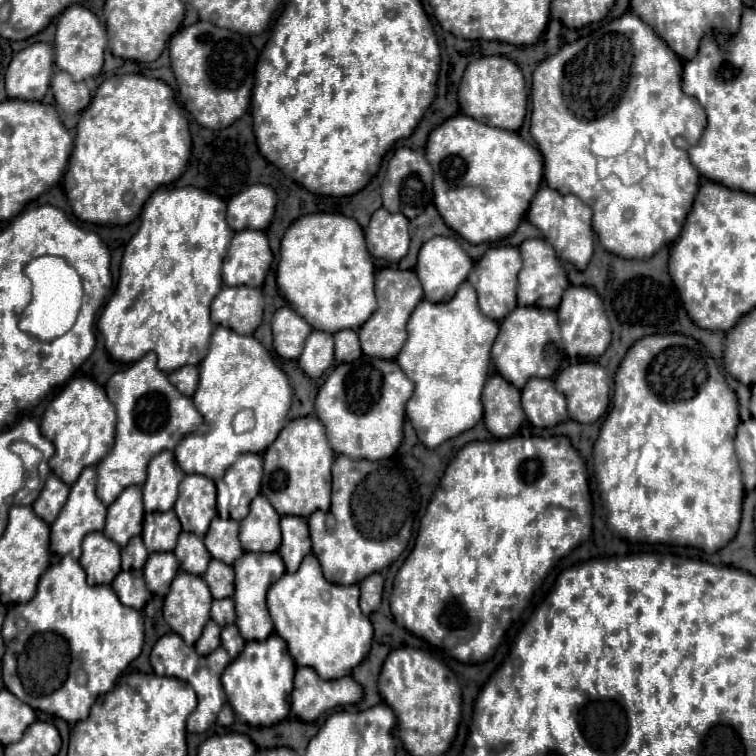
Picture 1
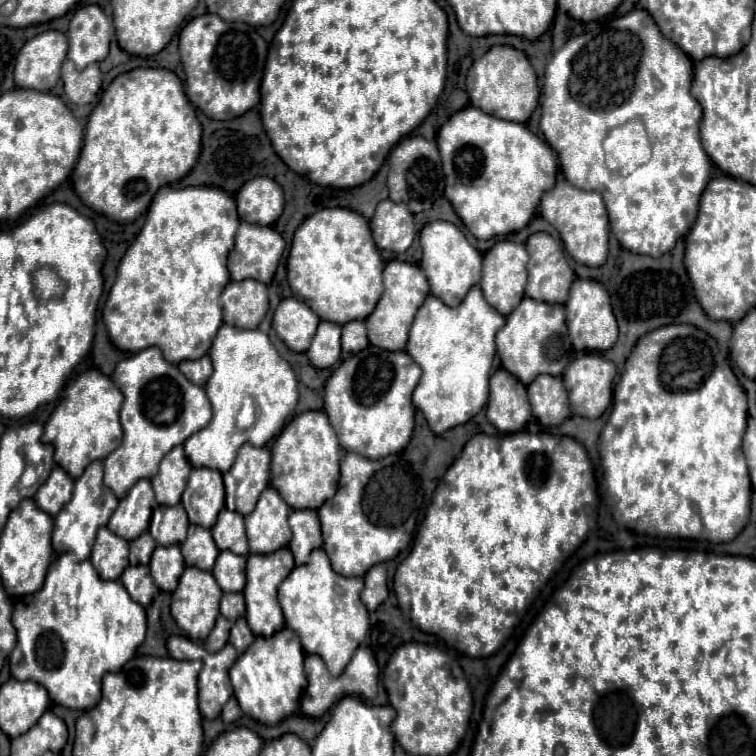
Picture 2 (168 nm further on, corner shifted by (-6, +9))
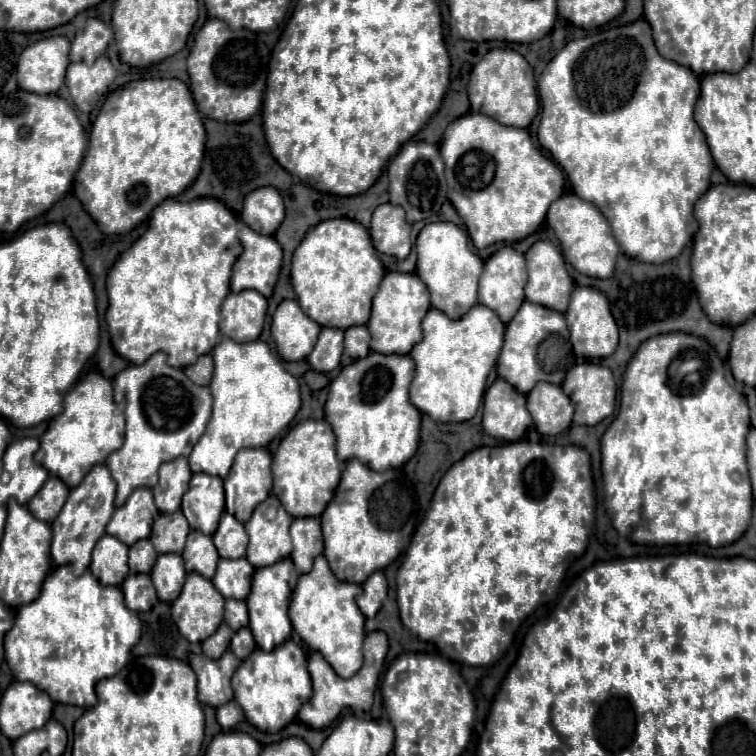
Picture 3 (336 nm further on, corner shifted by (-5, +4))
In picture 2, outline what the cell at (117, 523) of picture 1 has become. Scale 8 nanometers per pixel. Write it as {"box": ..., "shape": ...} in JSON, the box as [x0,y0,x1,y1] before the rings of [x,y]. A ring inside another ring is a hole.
{"box":[107,480,155,540],"shape":[[[139,480],[125,498],[119,500],[117,510],[113,512],[107,528],[125,540],[133,540],[135,536],[147,530],[151,520],[151,510],[155,504],[153,488],[149,480]]]}

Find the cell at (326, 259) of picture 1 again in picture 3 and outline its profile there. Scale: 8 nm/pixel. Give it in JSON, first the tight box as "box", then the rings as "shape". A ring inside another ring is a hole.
{"box":[292,219,386,329],"shape":[[[328,219],[318,223],[302,239],[292,257],[292,287],[298,303],[308,317],[324,327],[348,329],[366,325],[370,319],[372,299],[386,275],[370,233],[352,219]]]}

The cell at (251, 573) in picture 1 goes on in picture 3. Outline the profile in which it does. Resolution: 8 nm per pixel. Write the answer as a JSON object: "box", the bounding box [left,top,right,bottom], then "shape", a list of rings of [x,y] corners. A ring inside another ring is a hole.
{"box":[246,559,300,651],"shape":[[[282,559],[270,567],[262,567],[254,575],[252,591],[246,599],[246,603],[248,603],[248,613],[250,613],[250,631],[254,633],[256,645],[262,651],[270,651],[270,649],[282,645],[292,635],[288,603],[290,603],[290,597],[292,597],[298,577],[300,577],[300,573],[294,569],[294,563],[290,559]]]}

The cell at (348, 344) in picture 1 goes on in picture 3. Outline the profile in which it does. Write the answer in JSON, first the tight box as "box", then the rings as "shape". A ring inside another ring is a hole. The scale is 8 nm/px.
{"box":[346,325,370,359],"shape":[[[362,325],[362,327],[350,327],[346,329],[346,355],[352,357],[352,359],[362,359],[370,353],[370,333],[368,329]]]}

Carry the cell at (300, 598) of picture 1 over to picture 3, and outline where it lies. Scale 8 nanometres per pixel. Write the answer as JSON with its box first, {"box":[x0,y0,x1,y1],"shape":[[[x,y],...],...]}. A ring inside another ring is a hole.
{"box":[290,555,364,679],"shape":[[[320,555],[314,561],[314,569],[298,579],[294,601],[290,601],[290,619],[294,625],[294,633],[298,633],[310,649],[320,651],[334,667],[334,671],[346,679],[358,673],[358,669],[362,667],[364,615],[356,605],[358,593],[362,593],[362,587],[338,581],[330,571],[324,555]]]}

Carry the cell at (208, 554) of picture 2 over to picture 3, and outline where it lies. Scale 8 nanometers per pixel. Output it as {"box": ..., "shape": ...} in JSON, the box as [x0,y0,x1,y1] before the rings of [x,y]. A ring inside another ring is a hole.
{"box":[182,531,218,579],"shape":[[[192,531],[188,541],[186,541],[186,549],[182,553],[184,563],[186,563],[186,571],[188,573],[200,573],[206,579],[212,579],[216,573],[216,565],[218,565],[218,551],[214,549],[214,541],[210,535],[204,535],[202,531]]]}

